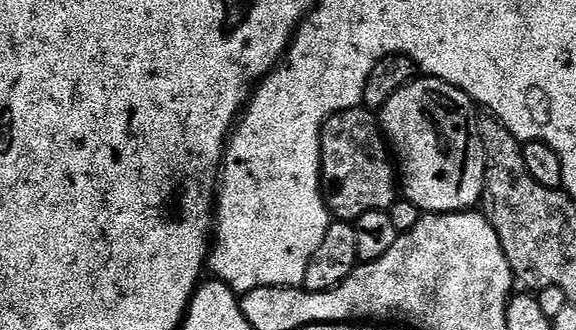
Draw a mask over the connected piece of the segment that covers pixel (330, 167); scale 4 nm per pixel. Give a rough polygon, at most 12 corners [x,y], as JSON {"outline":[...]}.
{"outline":[[348,108],[322,126],[321,193],[356,222],[399,199],[378,117]]}

